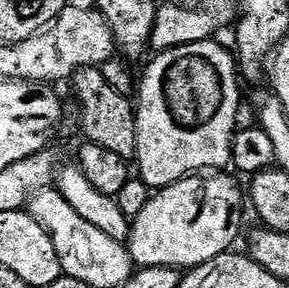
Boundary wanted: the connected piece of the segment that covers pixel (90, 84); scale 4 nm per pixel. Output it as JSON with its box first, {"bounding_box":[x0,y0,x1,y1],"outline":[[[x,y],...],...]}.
{"bounding_box":[70,67,138,160],"outline":[[[83,67],[70,80],[72,91],[76,94],[76,103],[80,106],[80,131],[87,142],[102,145],[118,153],[118,157],[135,160],[138,149],[138,125],[136,108],[129,96],[118,93],[102,77],[99,67]]]}

